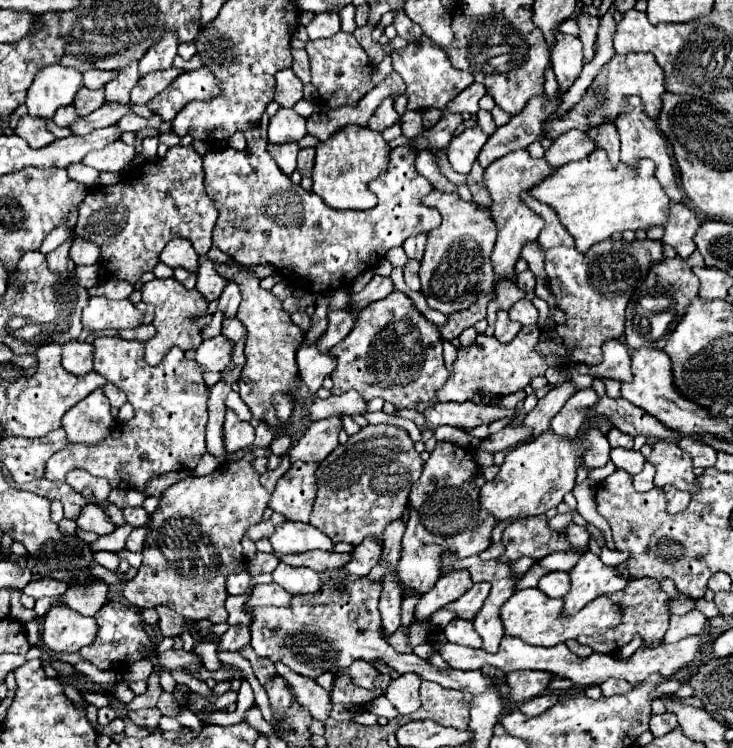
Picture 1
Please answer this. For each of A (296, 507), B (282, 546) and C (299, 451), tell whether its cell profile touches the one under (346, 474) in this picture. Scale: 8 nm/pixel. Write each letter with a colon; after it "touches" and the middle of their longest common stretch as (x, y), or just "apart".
A: touches (315, 492)
B: touches (322, 532)
C: touches (328, 454)

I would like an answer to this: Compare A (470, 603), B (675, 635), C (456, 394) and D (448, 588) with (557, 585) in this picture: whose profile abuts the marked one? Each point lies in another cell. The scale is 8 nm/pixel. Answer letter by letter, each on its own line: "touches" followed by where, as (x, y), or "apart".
A: apart
B: apart
C: apart
D: apart

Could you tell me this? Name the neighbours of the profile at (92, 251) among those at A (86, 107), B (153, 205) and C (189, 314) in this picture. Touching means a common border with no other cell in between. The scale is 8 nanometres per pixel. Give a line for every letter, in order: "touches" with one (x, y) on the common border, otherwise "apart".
A: apart
B: touches (93, 242)
C: apart

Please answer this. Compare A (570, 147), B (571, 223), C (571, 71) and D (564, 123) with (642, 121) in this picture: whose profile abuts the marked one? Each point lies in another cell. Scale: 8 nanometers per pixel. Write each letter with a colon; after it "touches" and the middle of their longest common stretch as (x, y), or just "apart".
A: apart
B: touches (654, 173)
C: apart
D: touches (641, 104)

